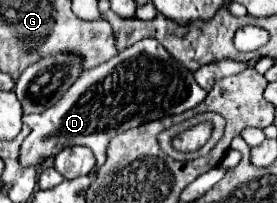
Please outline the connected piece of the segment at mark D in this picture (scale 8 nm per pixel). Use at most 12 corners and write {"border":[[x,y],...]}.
{"border":[[144,38],[30,114],[20,162],[108,142],[208,92]]}

